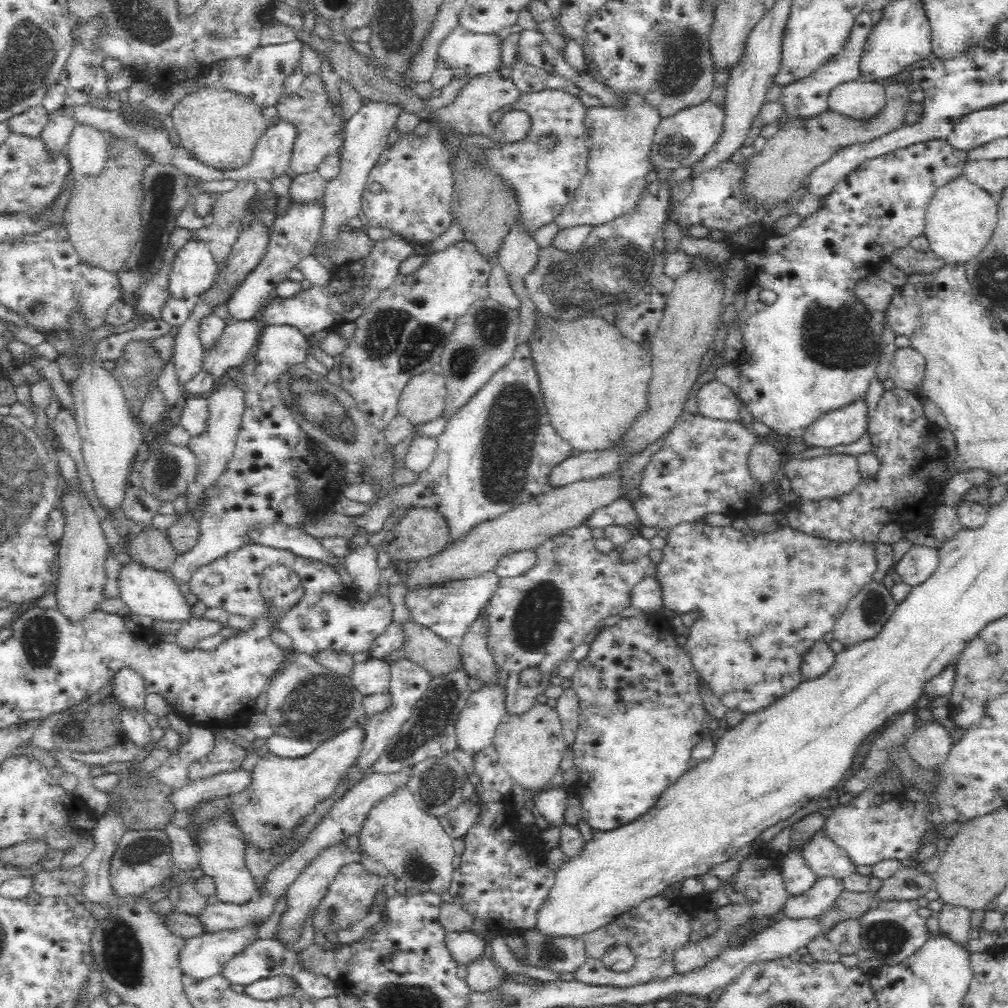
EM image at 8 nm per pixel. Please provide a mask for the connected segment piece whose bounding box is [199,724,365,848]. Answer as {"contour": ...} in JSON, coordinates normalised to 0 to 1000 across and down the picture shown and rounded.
{"contour":[[[353,718],[343,724],[320,734],[308,748],[297,753],[278,752],[268,746],[261,745],[250,763],[251,773],[249,777],[236,788],[226,789],[216,793],[210,793],[205,797],[197,797],[199,812],[210,812],[218,800],[225,798],[229,802],[230,812],[242,824],[243,835],[253,837],[257,841],[270,841],[279,828],[288,826],[304,810],[309,808],[312,800],[331,788],[333,780],[341,773],[343,764],[349,763],[356,744],[362,733],[362,721]]]}

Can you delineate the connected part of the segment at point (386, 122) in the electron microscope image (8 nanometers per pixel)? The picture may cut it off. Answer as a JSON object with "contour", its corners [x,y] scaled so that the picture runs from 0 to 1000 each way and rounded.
{"contour":[[[367,100],[365,103],[361,103],[357,109],[355,109],[355,111],[347,117],[347,119],[342,121],[342,139],[336,153],[338,157],[338,167],[335,175],[332,175],[329,179],[324,180],[322,185],[320,197],[323,210],[321,210],[321,222],[316,238],[321,238],[322,240],[325,240],[325,238],[331,238],[336,225],[341,222],[343,223],[347,217],[355,214],[358,209],[358,194],[359,190],[361,190],[361,185],[363,185],[365,173],[367,173],[367,169],[371,167],[371,164],[377,157],[377,154],[379,154],[379,151],[384,149],[385,135],[392,126],[395,115],[397,115],[399,111],[402,110],[397,104]]]}

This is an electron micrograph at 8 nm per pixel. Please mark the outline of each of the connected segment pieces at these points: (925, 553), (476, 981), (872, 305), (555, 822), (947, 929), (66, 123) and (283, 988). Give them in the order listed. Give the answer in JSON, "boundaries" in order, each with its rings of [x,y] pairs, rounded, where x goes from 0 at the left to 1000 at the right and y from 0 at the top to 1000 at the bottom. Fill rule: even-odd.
{"boundaries":[[[[906,541],[887,561],[885,565],[903,582],[916,579],[932,562],[930,546],[921,542]]],[[[485,946],[478,947],[463,955],[463,957],[461,973],[466,982],[480,984],[480,982],[486,982],[486,980],[494,978],[498,972],[502,971]]],[[[868,269],[850,280],[848,291],[859,306],[872,314],[881,306],[887,294],[887,286],[885,281],[874,277]]],[[[548,781],[544,784],[538,784],[530,789],[526,796],[527,801],[530,801],[532,806],[535,806],[542,812],[542,815],[554,821],[562,817],[560,813],[560,804],[563,800],[564,788],[562,781]]],[[[936,896],[932,904],[932,923],[938,925],[946,935],[958,938],[961,935],[961,911],[964,903],[957,899]]],[[[63,103],[58,110],[49,113],[40,138],[48,144],[50,150],[54,150],[54,152],[65,151],[69,133],[75,125],[74,120],[73,105],[64,105]]],[[[282,966],[255,972],[243,979],[242,984],[246,988],[256,992],[296,989],[300,986],[299,979],[295,972]]]]}

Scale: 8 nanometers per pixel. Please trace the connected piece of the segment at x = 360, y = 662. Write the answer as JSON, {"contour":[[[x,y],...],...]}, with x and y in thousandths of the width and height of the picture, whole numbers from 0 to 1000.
{"contour":[[[357,653],[353,656],[348,675],[351,682],[361,690],[386,686],[388,661],[381,655]]]}

